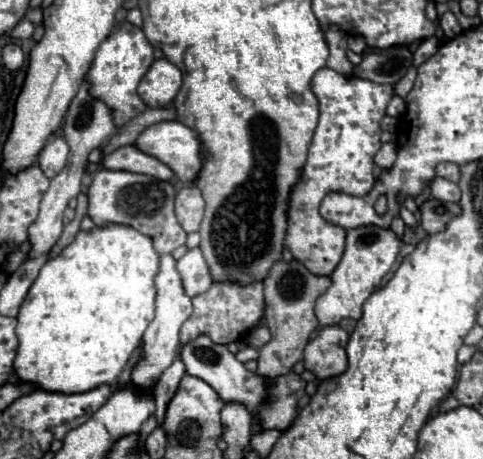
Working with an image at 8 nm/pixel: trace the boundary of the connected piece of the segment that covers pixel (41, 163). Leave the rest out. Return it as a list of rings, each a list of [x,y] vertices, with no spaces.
[[[55,136],[51,138],[45,148],[41,150],[39,158],[37,158],[37,166],[43,170],[43,174],[51,180],[55,174],[59,174],[63,170],[63,166],[67,164],[67,156],[69,156],[69,146],[63,138]]]

